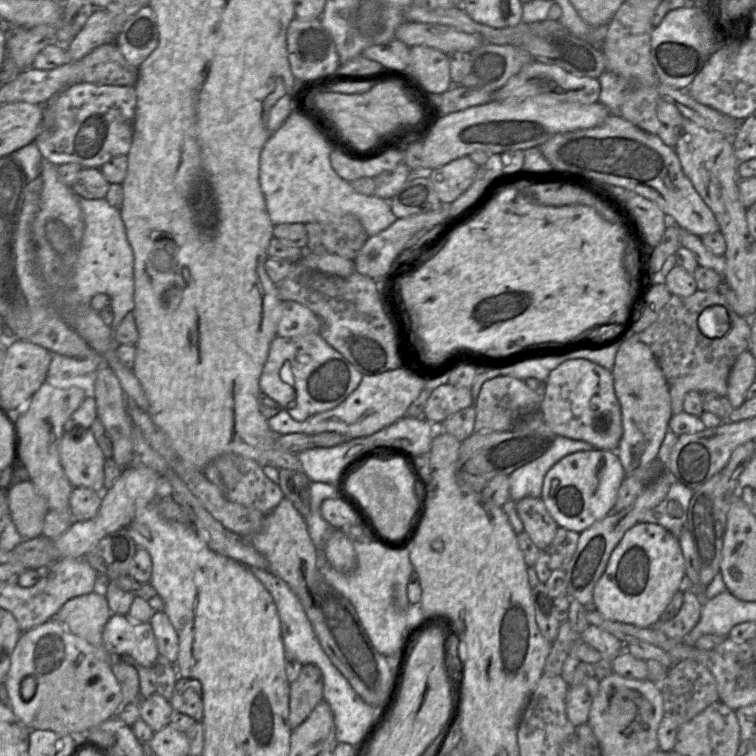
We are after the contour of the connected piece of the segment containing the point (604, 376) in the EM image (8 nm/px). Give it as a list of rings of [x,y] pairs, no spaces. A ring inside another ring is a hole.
[[[576,358],[576,359],[570,359],[567,361],[564,361],[560,365],[558,365],[556,368],[554,368],[548,375],[546,381],[546,391],[544,398],[542,400],[542,403],[540,405],[539,410],[534,411],[540,411],[543,420],[547,426],[550,427],[550,429],[559,436],[571,438],[574,440],[582,440],[590,443],[595,447],[595,449],[601,449],[601,450],[614,450],[616,451],[617,446],[619,444],[619,441],[622,437],[623,428],[622,428],[622,417],[621,417],[621,407],[619,404],[619,401],[617,399],[617,396],[615,394],[614,390],[614,380],[611,370],[608,370],[599,364],[596,364],[590,360],[583,359],[583,358]]]

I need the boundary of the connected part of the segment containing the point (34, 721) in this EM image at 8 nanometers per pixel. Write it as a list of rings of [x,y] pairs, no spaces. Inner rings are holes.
[[[55,618],[21,634],[10,658],[10,667],[4,680],[9,706],[30,730],[50,730],[59,734],[85,734],[104,721],[117,717],[122,702],[121,687],[111,666],[113,657],[106,655],[73,634]]]

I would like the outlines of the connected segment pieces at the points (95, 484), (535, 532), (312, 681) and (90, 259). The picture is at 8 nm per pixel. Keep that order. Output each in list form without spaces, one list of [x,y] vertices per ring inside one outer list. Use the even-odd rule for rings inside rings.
[[[90,428],[81,443],[75,443],[69,433],[59,443],[62,468],[71,485],[102,493],[104,491],[105,457]]]
[[[524,497],[516,502],[516,510],[524,531],[533,543],[544,549],[554,539],[558,524],[549,514],[541,497]]]
[[[314,664],[302,666],[298,678],[290,683],[289,725],[296,729],[323,700],[323,675]]]
[[[77,196],[77,199],[83,214],[84,233],[72,278],[72,287],[83,305],[89,305],[92,297],[99,293],[110,297],[110,308],[113,312],[113,321],[110,326],[114,330],[134,308],[133,252],[127,240],[120,209],[110,206],[105,198],[84,199]]]

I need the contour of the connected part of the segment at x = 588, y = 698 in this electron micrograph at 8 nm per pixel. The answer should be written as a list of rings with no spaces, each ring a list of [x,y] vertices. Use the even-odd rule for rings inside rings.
[[[594,676],[581,684],[569,686],[566,694],[566,714],[575,727],[588,723],[593,699],[599,691],[599,680]]]

